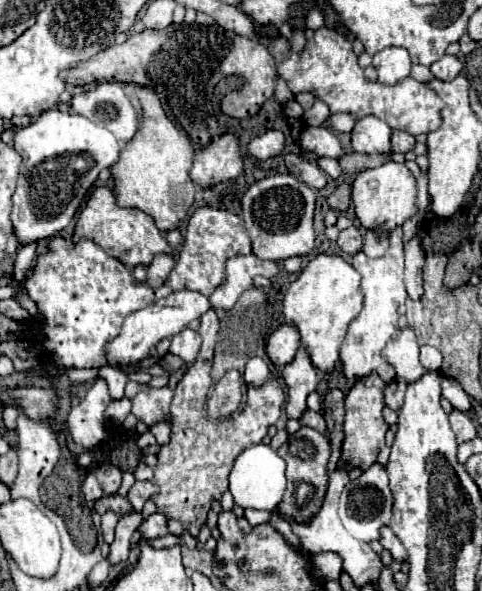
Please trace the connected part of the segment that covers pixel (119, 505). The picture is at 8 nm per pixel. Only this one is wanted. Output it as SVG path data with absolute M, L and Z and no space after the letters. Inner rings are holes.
M107 495L107 497L101 497L99 501L95 501L95 507L93 507L99 515L103 515L105 511L115 511L119 517L121 515L127 515L133 511L131 503L127 501L127 497L121 497L121 495Z

